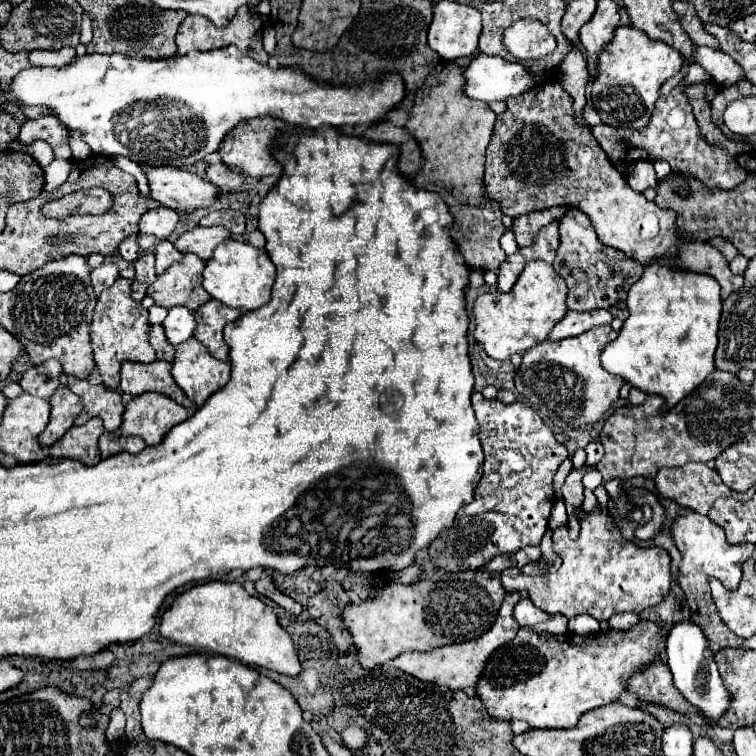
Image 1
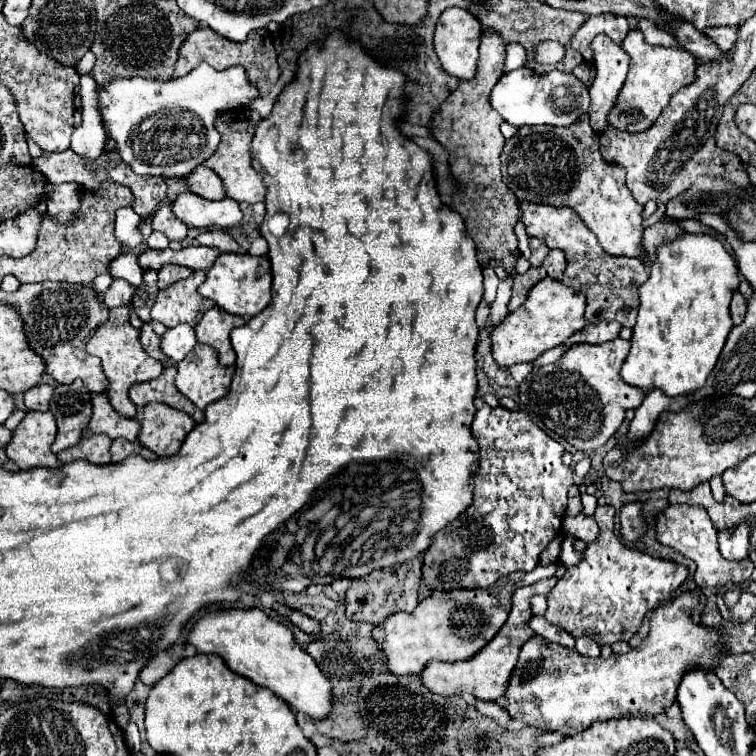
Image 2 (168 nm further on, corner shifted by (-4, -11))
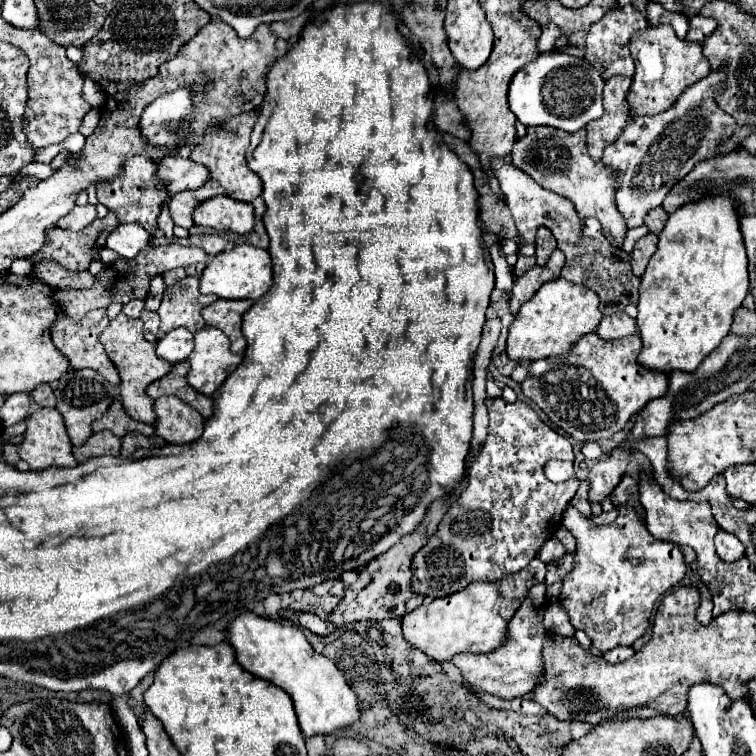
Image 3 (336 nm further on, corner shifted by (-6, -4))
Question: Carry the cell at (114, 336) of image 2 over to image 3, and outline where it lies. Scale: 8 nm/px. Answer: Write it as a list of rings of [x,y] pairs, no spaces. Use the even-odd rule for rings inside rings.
[[[122,312],[114,320],[110,320],[110,324],[100,332],[98,338],[100,338],[108,358],[112,360],[112,364],[118,368],[118,374],[120,374],[120,400],[124,404],[126,414],[130,418],[138,420],[138,422],[154,424],[154,418],[156,418],[156,414],[152,410],[154,400],[150,396],[146,396],[144,390],[154,380],[166,376],[166,372],[172,368],[172,364],[158,358],[156,356],[156,346],[152,342],[144,340],[144,336],[142,336],[142,320],[132,320]]]

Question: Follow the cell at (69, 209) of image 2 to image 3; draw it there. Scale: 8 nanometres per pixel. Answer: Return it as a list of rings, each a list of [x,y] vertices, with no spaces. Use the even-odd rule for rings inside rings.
[[[92,204],[74,206],[64,218],[58,220],[58,226],[64,230],[82,230],[96,218],[96,208]]]

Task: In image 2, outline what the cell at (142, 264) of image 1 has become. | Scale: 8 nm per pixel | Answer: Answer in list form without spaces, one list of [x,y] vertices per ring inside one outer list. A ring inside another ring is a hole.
[[[146,271],[144,273],[144,281],[142,285],[136,289],[136,295],[134,295],[134,309],[136,309],[136,315],[148,323],[152,317],[150,317],[150,309],[154,305],[154,299],[158,297],[158,273],[156,271]]]

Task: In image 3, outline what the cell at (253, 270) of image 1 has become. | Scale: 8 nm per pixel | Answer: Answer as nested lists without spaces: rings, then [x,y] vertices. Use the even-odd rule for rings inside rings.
[[[242,244],[234,250],[224,250],[212,258],[200,276],[200,292],[216,294],[218,298],[236,298],[236,300],[260,300],[272,286],[272,264],[270,254],[264,248]]]

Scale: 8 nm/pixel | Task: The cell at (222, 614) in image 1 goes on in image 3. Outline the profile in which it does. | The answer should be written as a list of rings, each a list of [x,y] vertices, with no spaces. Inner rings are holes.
[[[252,612],[234,618],[226,628],[226,642],[234,648],[244,670],[260,676],[290,694],[304,736],[330,734],[358,720],[358,698],[332,660],[314,652],[298,626],[284,626]]]

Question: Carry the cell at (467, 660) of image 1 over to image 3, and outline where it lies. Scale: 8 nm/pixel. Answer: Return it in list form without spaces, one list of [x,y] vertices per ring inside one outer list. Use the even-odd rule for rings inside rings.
[[[540,582],[528,590],[528,596],[524,598],[522,606],[516,610],[508,624],[508,632],[504,644],[500,644],[496,650],[488,654],[458,654],[450,662],[462,672],[464,680],[476,688],[484,690],[488,694],[494,694],[498,698],[520,698],[528,692],[532,692],[534,684],[538,684],[542,676],[542,642],[546,638],[546,630],[542,626],[542,614],[544,614],[544,598],[546,598],[546,584]]]

